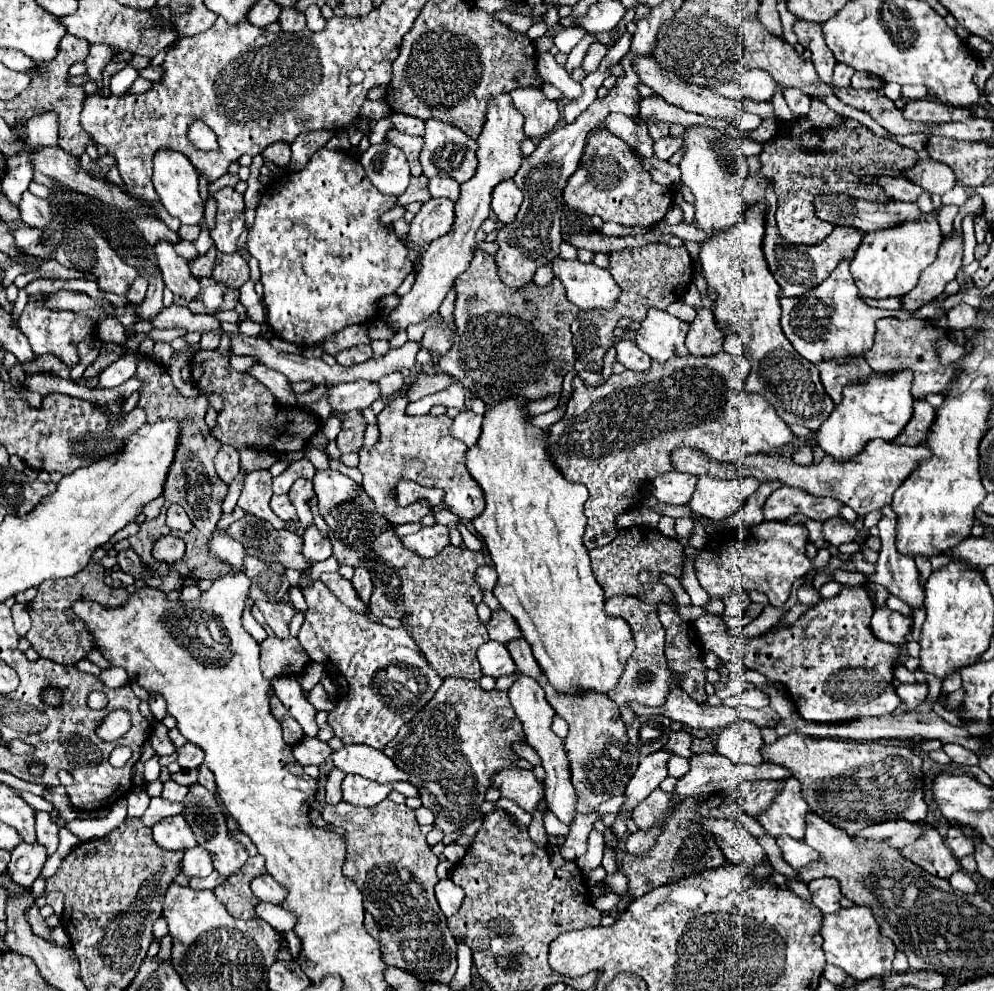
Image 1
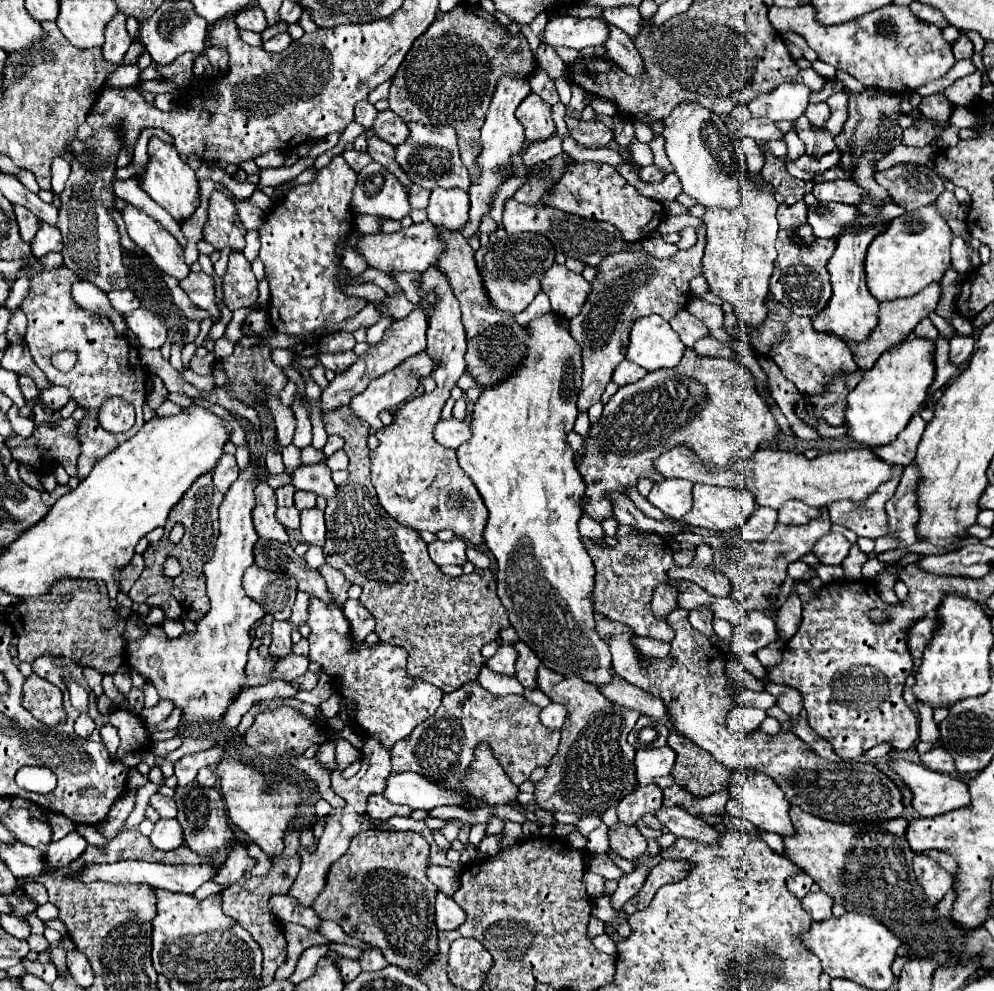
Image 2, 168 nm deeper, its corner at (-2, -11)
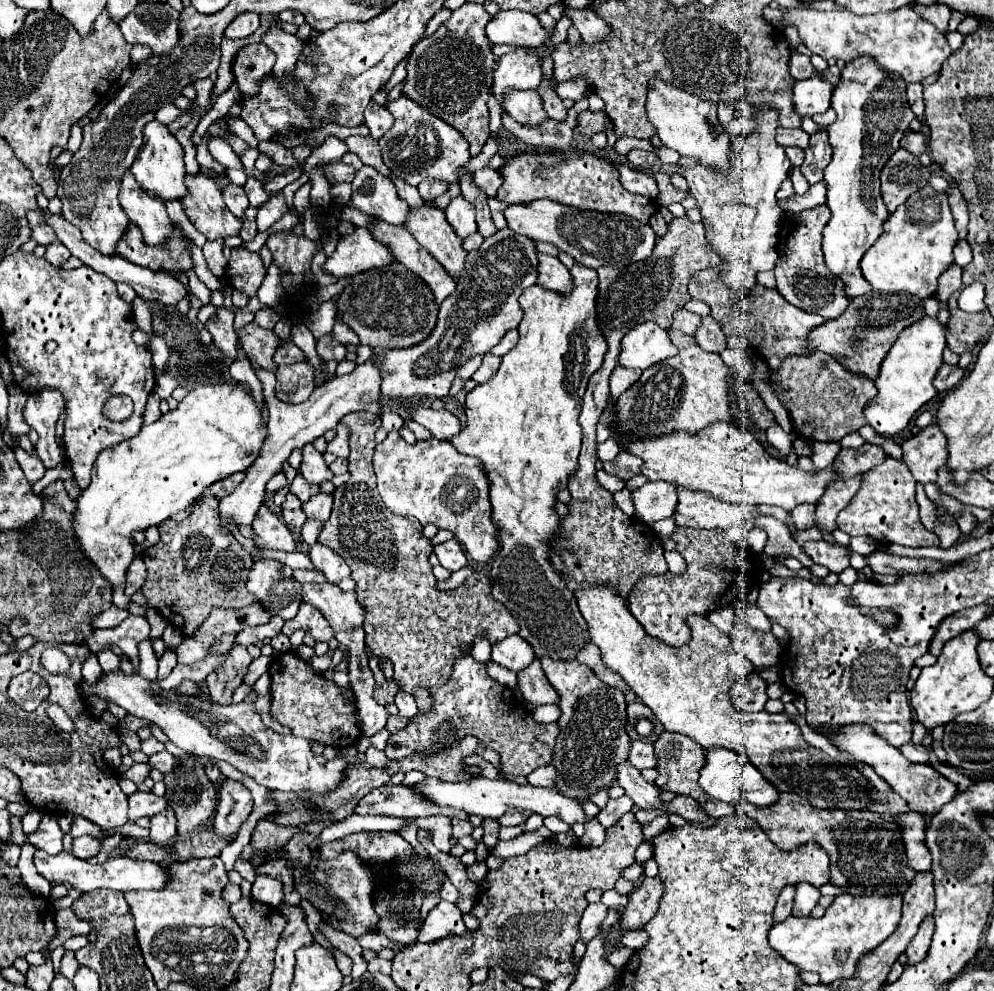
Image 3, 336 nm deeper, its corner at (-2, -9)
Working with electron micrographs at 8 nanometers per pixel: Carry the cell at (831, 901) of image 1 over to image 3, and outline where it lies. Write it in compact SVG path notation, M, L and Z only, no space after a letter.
M799 882L797 884L797 892L795 892L795 904L793 904L793 916L801 918L801 916L809 916L811 910L817 906L821 898L819 888L811 886L809 882Z

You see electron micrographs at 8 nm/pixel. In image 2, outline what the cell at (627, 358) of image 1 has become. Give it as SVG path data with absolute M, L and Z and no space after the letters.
M623 360L613 372L613 382L617 386L627 386L627 384L633 384L633 382L641 380L645 374L647 374L645 368L639 368L637 364L631 364L629 360Z

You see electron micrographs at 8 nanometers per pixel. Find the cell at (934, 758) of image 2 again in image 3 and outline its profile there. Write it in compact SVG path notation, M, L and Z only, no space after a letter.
M907 744L907 746L901 746L899 748L901 754L905 758L909 758L911 762L919 762L919 764L929 764L929 752L925 750L925 746L917 746L917 744Z

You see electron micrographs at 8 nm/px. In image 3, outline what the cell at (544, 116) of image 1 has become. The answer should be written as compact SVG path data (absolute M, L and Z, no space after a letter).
M507 90L503 108L511 118L529 128L537 128L547 120L547 112L543 110L543 100L537 90Z

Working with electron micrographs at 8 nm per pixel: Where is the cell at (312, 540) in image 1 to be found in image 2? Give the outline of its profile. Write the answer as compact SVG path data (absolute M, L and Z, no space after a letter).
M319 508L301 510L301 534L307 544L325 544L325 518Z

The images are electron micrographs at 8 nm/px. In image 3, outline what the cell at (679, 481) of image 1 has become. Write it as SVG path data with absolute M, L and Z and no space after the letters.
M647 482L633 492L633 504L645 524L671 518L677 506L675 482Z

